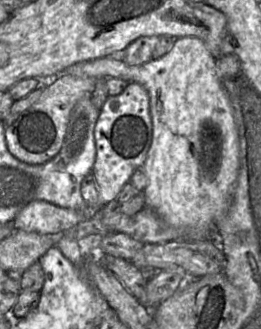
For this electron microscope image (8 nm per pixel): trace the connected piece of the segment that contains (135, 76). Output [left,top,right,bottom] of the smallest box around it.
[59,37,240,241]

